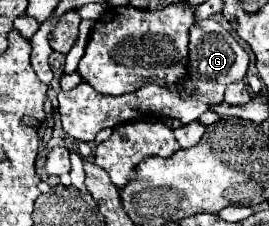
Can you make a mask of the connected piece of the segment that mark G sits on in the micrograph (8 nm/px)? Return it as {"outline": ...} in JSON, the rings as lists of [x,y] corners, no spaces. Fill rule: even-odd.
{"outline":[[[211,18],[199,20],[191,26],[191,40],[189,40],[189,82],[185,84],[189,92],[145,84],[133,94],[103,96],[89,84],[81,82],[73,90],[59,92],[57,96],[63,130],[77,140],[93,142],[99,130],[113,128],[117,124],[131,120],[161,120],[163,116],[173,116],[179,118],[183,124],[189,124],[197,120],[203,112],[211,110],[213,104],[223,102],[225,88],[235,80],[243,80],[247,68],[249,68],[249,54],[239,46],[233,34]]]}

